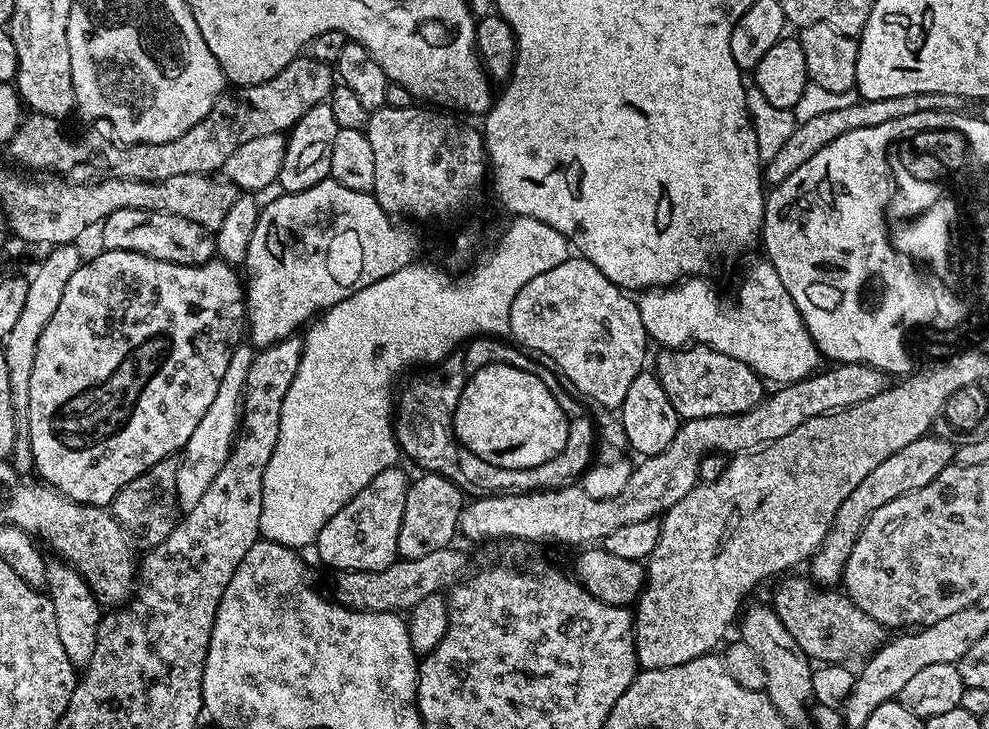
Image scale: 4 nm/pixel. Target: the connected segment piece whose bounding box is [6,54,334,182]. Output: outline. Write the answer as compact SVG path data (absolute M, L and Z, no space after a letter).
M301 54L290 62L274 78L261 84L246 84L235 90L226 90L214 102L210 114L198 122L198 126L190 126L182 138L174 138L174 142L161 144L121 144L111 139L103 140L96 132L88 132L85 136L71 136L64 132L59 119L44 116L40 112L25 115L20 121L18 130L6 145L6 151L12 155L16 164L29 168L32 174L59 174L64 178L72 178L75 172L100 172L104 178L122 178L123 180L145 180L146 182L162 182L166 178L175 178L178 174L216 174L221 171L230 154L250 142L253 138L263 138L266 134L287 133L314 106L325 103L334 87L334 68L331 63L323 64L320 60L311 60L308 54Z

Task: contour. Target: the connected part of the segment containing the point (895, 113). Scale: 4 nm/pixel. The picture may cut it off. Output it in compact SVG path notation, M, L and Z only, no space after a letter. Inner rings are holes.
M923 92L922 94L898 94L898 98L882 98L881 100L866 100L860 98L852 106L840 110L827 111L817 115L807 122L796 125L794 134L790 134L788 141L778 149L778 154L770 158L762 168L762 176L769 185L775 186L786 182L794 170L810 162L822 146L830 146L834 138L842 138L842 134L850 134L850 130L863 130L865 126L882 126L882 122L894 122L894 118L907 118L910 114L923 112L963 112L967 113L970 101L958 94L938 94L937 92Z

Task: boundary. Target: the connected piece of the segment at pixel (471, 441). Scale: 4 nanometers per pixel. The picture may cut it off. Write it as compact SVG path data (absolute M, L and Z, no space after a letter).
M487 364L467 377L454 410L452 435L460 448L506 470L536 470L566 446L568 419L542 378L506 364Z

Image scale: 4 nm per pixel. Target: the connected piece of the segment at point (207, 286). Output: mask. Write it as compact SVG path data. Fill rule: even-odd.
M100 250L93 260L85 259L80 263L70 282L66 282L66 290L58 301L58 310L54 310L50 322L38 338L37 354L31 371L29 440L34 468L37 473L40 471L39 479L43 483L80 504L108 506L118 490L126 486L126 482L150 470L154 462L162 462L162 458L167 456L176 456L184 449L186 442L190 442L190 434L194 434L198 422L202 422L207 408L213 404L218 386L222 386L222 374L226 374L226 366L230 366L230 354L234 354L246 332L246 288L241 273L239 276L236 272L239 271L233 265L219 258L210 259L205 264L182 266L126 250Z

